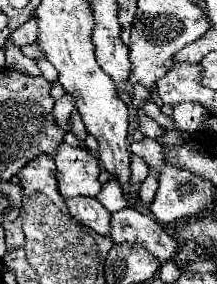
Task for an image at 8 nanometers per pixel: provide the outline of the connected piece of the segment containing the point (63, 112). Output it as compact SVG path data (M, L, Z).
M67 93L67 95L63 95L63 97L55 103L55 107L53 107L55 125L57 125L57 127L65 127L73 109L75 109L75 101L71 99L71 95L69 95L69 93Z

